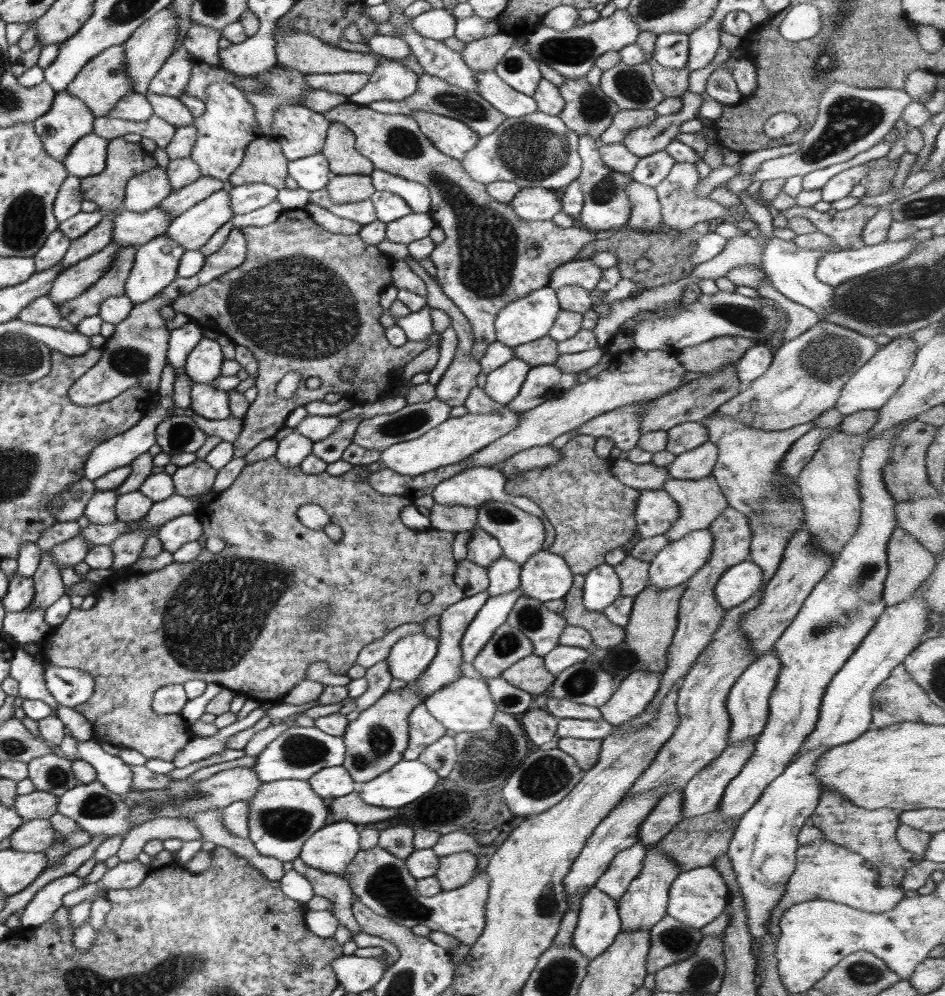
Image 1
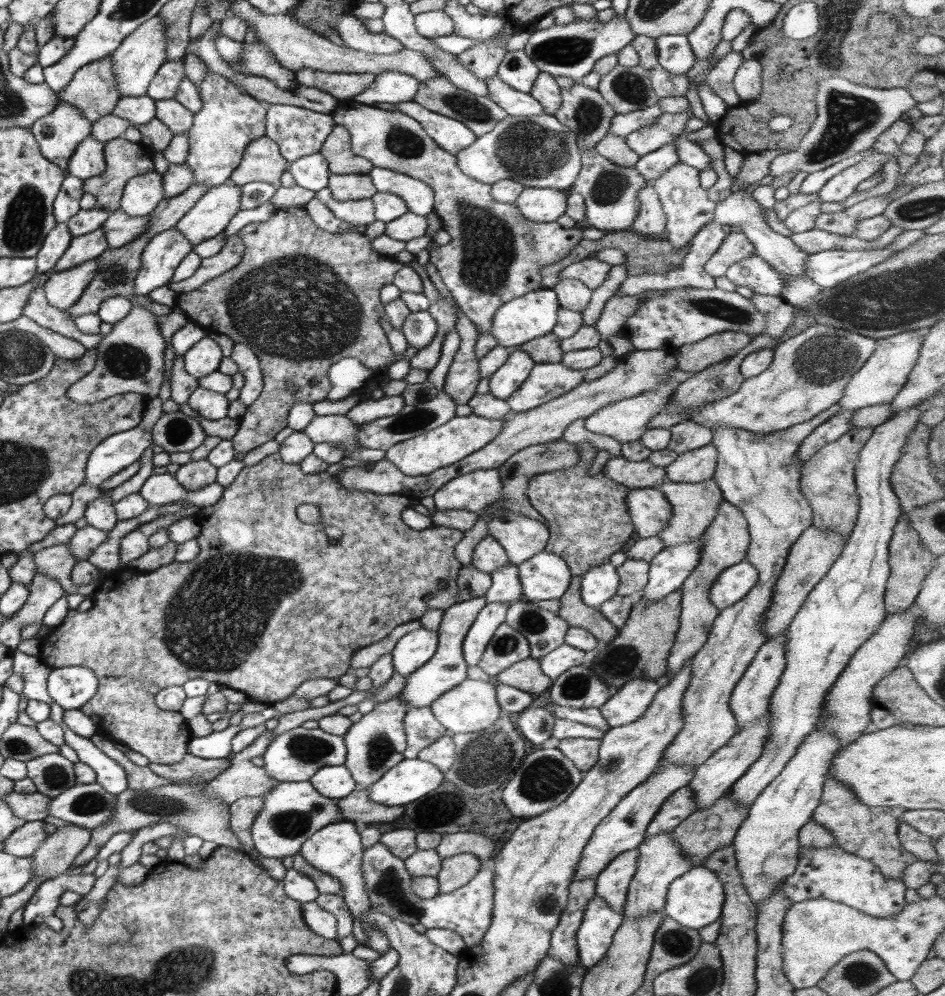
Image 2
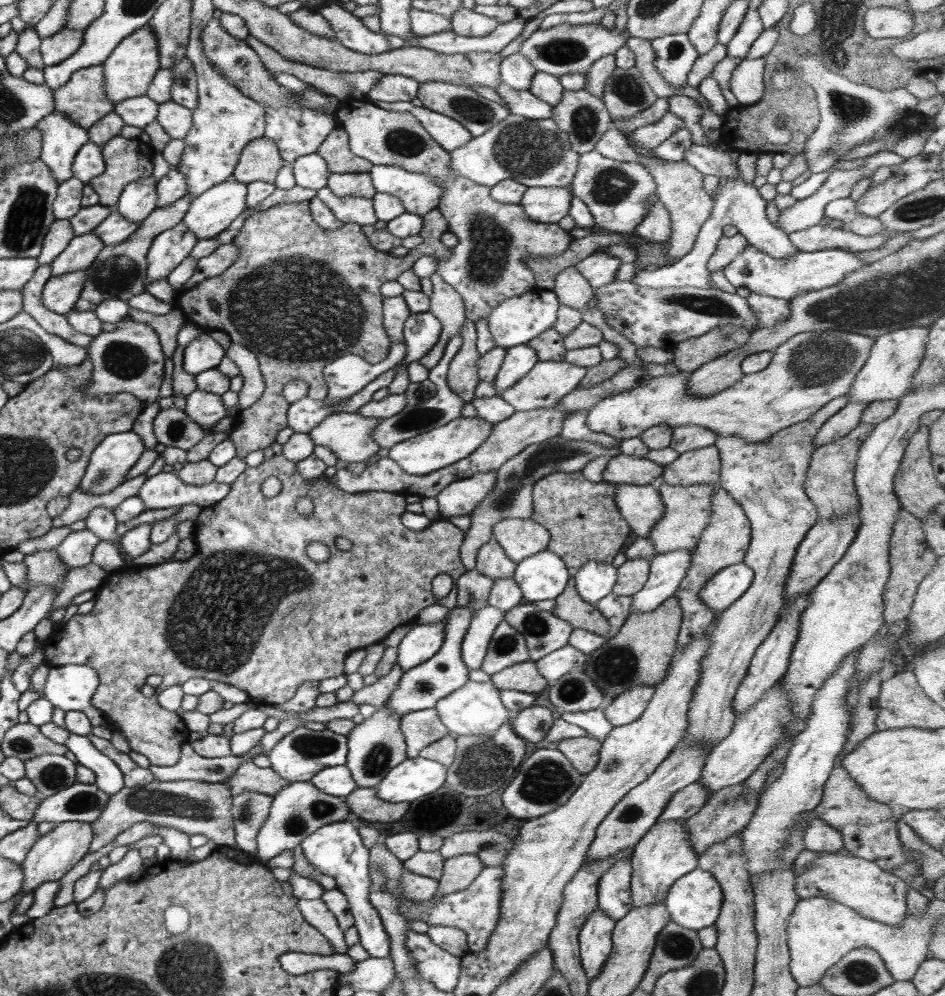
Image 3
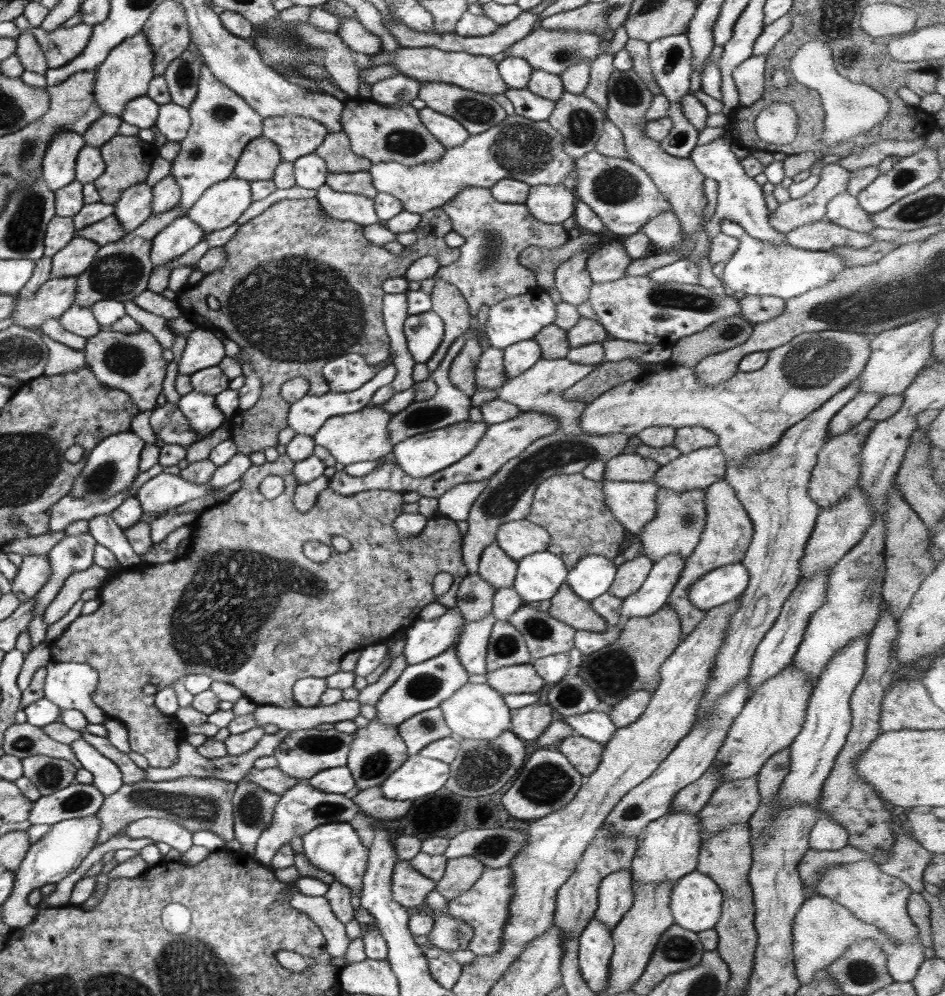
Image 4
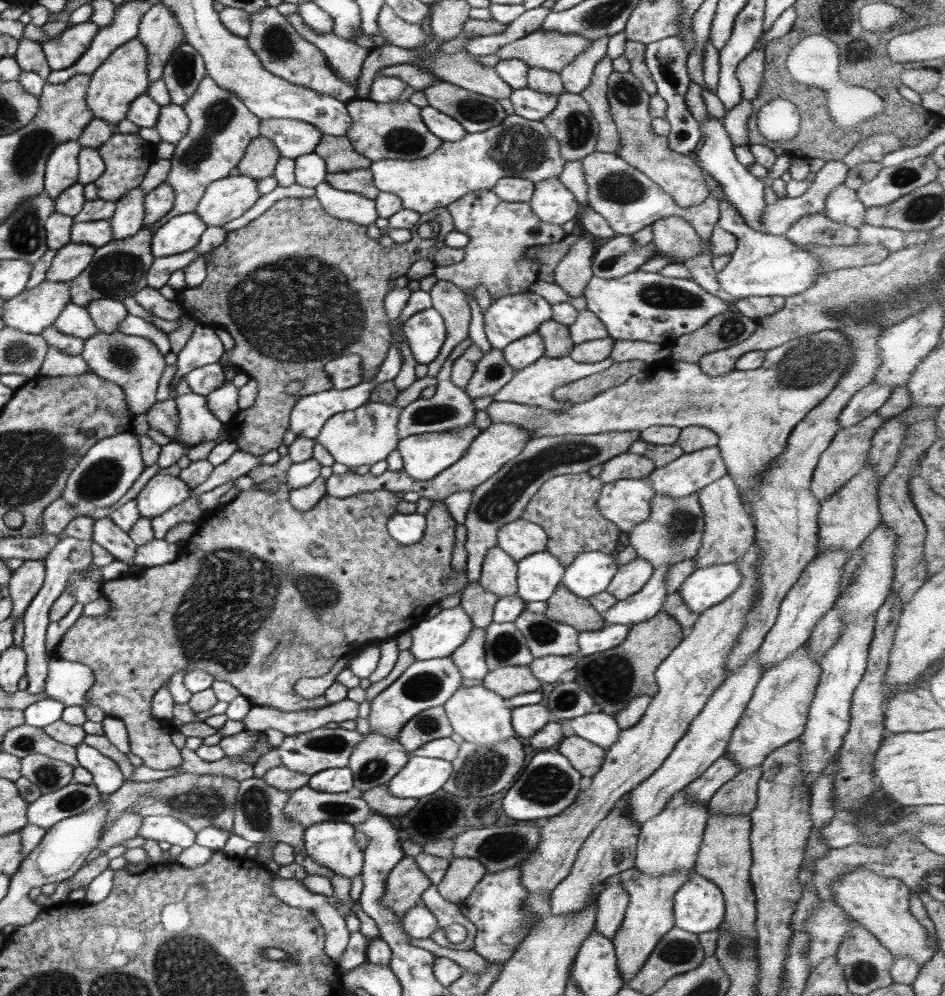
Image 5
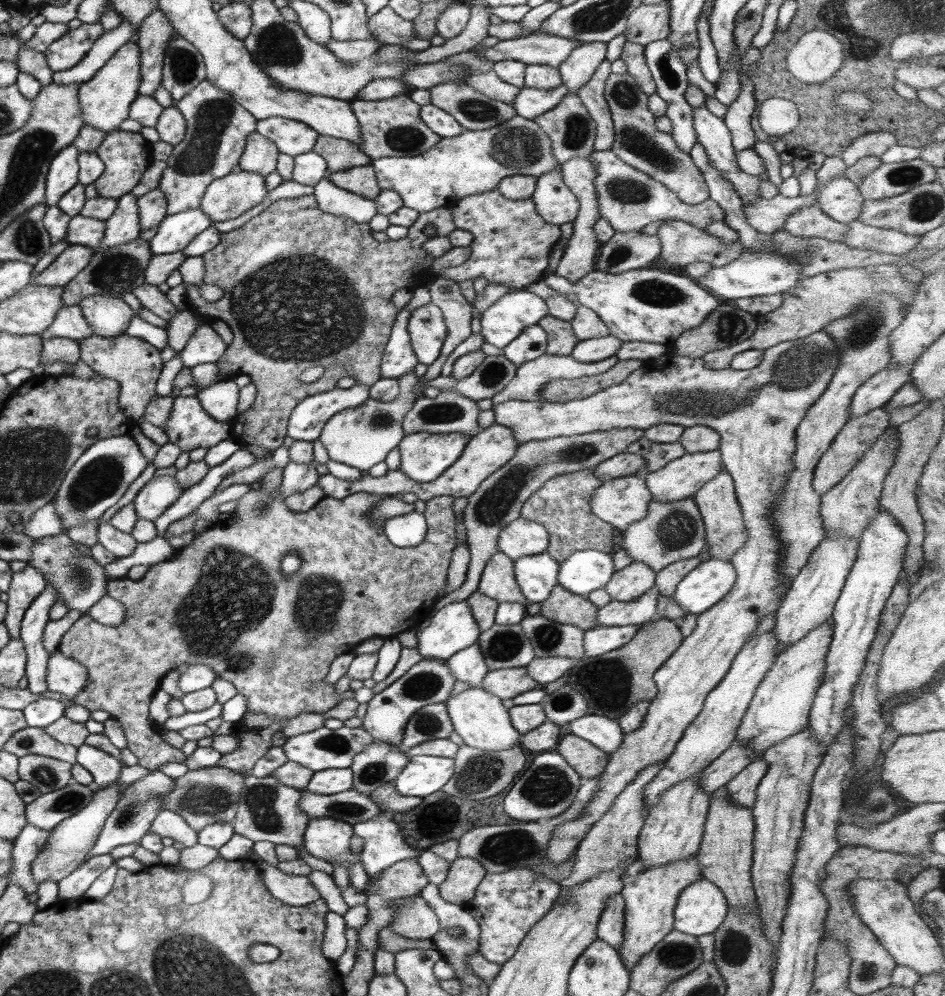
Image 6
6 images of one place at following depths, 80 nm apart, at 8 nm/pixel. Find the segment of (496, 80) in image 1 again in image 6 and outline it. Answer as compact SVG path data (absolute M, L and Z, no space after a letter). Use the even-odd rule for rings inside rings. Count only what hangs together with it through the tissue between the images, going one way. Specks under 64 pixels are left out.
M564 83L552 90L524 86L521 87L512 105L518 116L534 121L537 116L552 110L568 93L569 90Z

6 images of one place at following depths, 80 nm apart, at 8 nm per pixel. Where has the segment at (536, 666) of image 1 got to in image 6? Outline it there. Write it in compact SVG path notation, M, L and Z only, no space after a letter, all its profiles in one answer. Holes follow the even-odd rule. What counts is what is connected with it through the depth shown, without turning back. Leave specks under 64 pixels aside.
M525 667L503 668L488 671L483 678L481 687L502 700L514 698L523 692L540 687Z

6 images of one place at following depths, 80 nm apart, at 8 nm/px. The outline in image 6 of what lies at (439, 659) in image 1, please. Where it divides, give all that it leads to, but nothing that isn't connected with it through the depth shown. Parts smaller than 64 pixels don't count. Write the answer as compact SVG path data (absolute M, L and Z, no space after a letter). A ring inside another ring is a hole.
M422 659L406 671L398 680L375 694L367 702L367 711L362 719L362 728L375 739L403 750L404 728L409 718L423 706L433 702L445 702L454 686L455 676L444 661Z

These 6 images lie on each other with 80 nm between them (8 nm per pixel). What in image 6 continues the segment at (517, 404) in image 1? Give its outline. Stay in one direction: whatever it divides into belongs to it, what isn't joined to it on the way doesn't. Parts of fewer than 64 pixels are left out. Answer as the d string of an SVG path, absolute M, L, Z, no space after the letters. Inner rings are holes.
M544 353L538 358L518 366L514 378L510 380L510 383L506 386L506 388L504 388L502 392L498 392L498 394L491 399L493 400L494 405L506 402L507 400L525 400L526 402L530 402L531 400L542 401L544 398L540 396L540 391L544 389L544 385L546 385L548 381L558 379L571 380L580 378L580 376L600 374L606 372L609 368L612 368L618 361L619 358L616 355L596 362L580 362L571 354L560 356L559 354Z

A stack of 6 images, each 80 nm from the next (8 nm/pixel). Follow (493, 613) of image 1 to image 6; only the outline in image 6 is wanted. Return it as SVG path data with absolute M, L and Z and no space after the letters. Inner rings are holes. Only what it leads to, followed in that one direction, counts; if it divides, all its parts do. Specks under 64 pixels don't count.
M478 642L459 650L445 662L455 676L455 680L468 682L470 687L474 688L481 686L485 674L489 671Z

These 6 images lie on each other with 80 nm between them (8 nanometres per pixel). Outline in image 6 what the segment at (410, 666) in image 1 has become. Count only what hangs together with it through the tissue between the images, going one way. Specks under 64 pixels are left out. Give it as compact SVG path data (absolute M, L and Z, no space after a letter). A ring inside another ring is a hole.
M463 600L462 602L451 602L450 604L443 606L440 610L433 611L429 619L429 623L421 631L418 631L418 628L415 630L417 633L417 651L423 658L424 656L434 656L435 658L446 660L453 654L456 654L459 650L468 648L471 644L474 644L479 640L481 630L472 616L467 600Z

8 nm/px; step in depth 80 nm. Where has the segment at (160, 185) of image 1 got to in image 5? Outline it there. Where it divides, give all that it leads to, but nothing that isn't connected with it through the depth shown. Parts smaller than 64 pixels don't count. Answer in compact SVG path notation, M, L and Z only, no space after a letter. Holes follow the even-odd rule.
M136 187L115 201L115 211L110 218L112 241L134 236L143 227L146 195L140 187Z

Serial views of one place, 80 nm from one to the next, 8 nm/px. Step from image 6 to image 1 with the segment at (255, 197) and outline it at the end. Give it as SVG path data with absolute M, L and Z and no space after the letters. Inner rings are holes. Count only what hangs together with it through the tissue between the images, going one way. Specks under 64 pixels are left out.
M228 188L213 192L208 198L172 219L165 234L184 249L199 251L234 216Z

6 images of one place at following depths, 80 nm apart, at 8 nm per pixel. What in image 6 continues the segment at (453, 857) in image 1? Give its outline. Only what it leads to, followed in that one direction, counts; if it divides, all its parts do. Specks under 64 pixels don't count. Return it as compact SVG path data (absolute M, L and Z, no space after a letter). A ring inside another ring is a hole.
M459 856L455 859L449 868L448 878L438 885L439 893L449 903L466 906L474 898L487 871L471 858Z

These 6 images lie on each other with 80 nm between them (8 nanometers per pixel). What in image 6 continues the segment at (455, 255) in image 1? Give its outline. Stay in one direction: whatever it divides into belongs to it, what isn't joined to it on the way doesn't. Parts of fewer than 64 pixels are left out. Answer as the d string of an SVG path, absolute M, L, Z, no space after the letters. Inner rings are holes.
M399 94L386 100L351 100L352 112L360 125L359 149L374 159L388 156L416 156L440 142L441 136L432 132L421 119L421 106L408 94ZM496 188L488 192L461 198L450 209L453 213L453 223L456 225L456 229L471 232L473 241L469 245L471 250L470 258L464 264L442 270L441 278L449 279L459 284L466 280L473 282L476 278L484 277L489 284L500 283L508 285L514 291L524 291L530 284L542 280L544 270L548 267L548 258L550 252L552 252L552 246L559 242L561 231L559 225L546 222L536 212L532 198L510 200L502 196Z

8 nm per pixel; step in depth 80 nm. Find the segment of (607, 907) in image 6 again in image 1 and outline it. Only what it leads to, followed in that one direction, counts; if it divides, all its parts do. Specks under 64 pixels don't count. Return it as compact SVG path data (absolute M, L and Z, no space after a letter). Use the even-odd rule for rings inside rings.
M638 843L617 852L604 875L594 886L618 902L627 891L630 882L642 871L646 851L646 846Z

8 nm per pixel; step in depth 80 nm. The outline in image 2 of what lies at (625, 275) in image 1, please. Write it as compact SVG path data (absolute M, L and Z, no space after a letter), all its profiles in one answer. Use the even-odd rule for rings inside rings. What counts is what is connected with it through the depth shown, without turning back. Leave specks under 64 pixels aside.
M632 229L621 230L621 231L611 231L606 234L603 238L598 240L582 239L580 244L576 245L576 249L570 250L570 254L566 256L566 259L562 259L556 263L544 266L542 271L540 271L540 276L542 279L542 289L552 289L554 285L558 283L560 278L560 272L564 268L570 266L570 264L575 264L577 261L582 261L587 257L596 256L597 253L601 252L606 248L622 250L626 255L626 262L624 262L624 267L628 271L628 275L631 276L642 276L642 275L652 275L664 274L668 271L672 271L672 268L677 268L682 265L682 261L686 257L690 250L691 242L688 242L686 248L676 249L668 237L663 238L646 238L643 235L639 235Z

